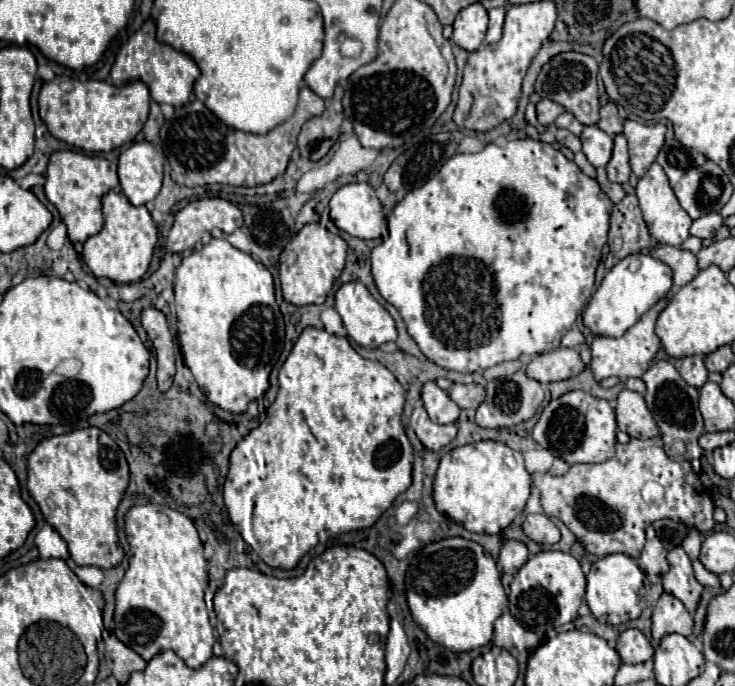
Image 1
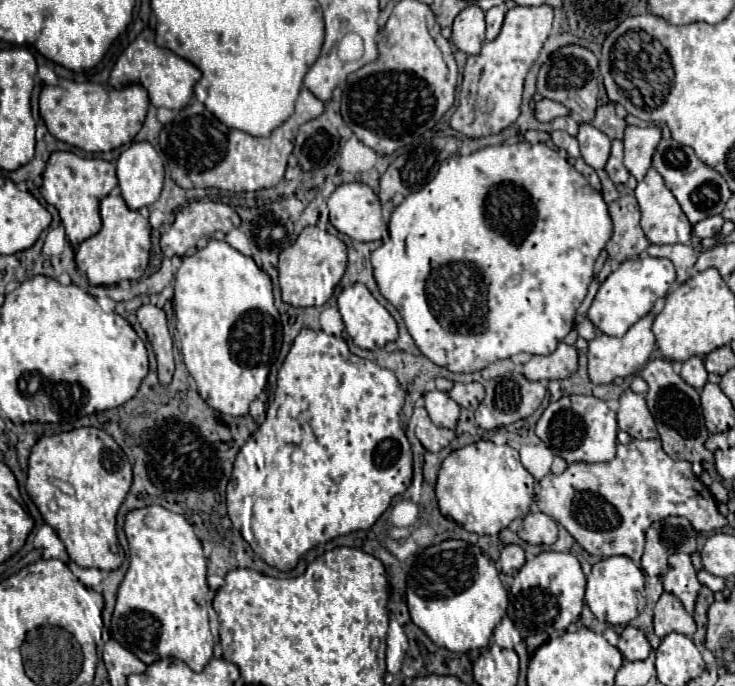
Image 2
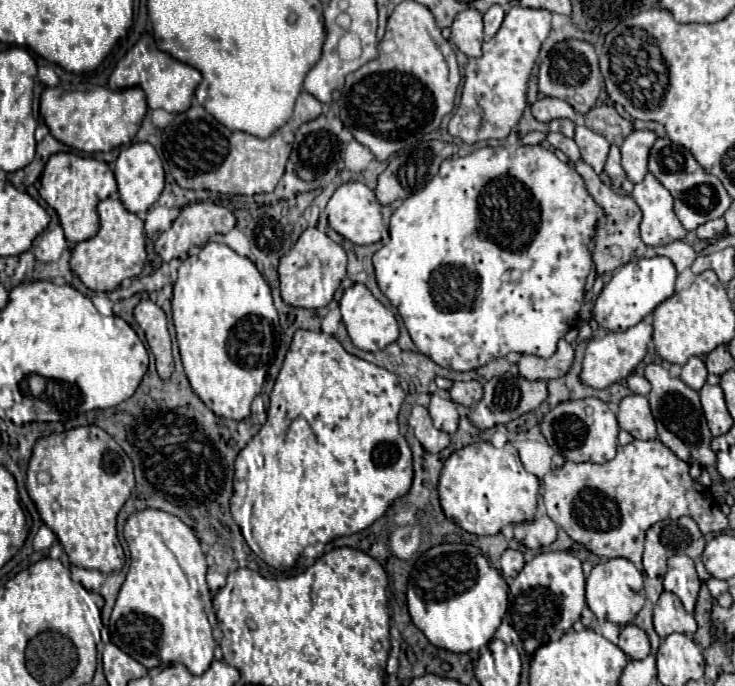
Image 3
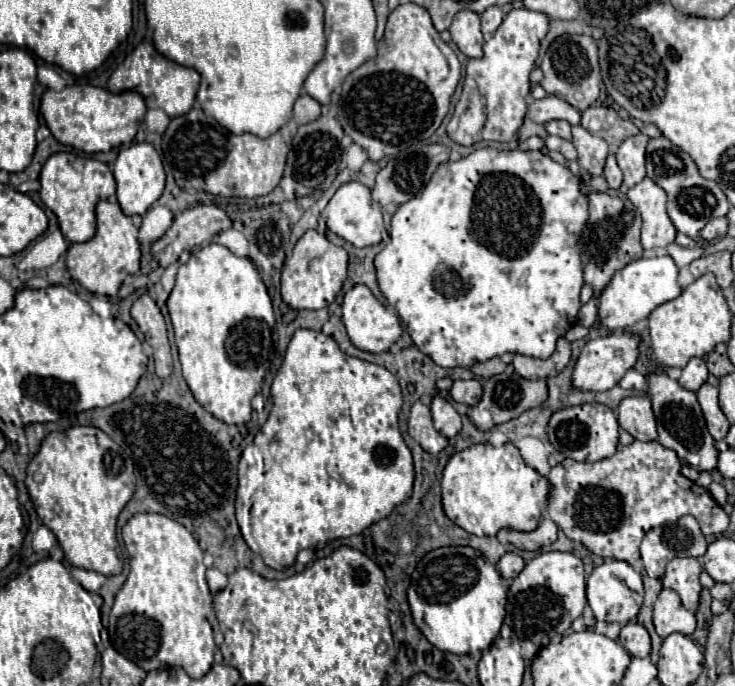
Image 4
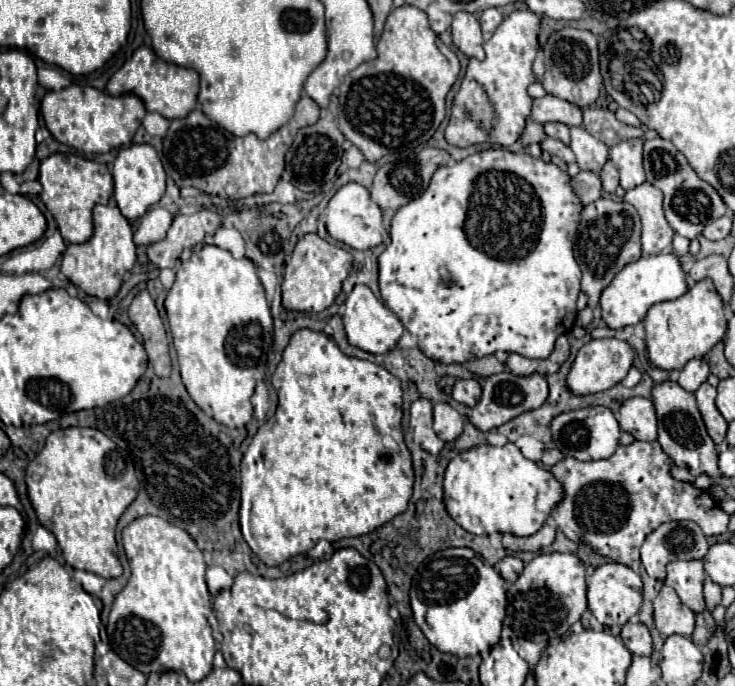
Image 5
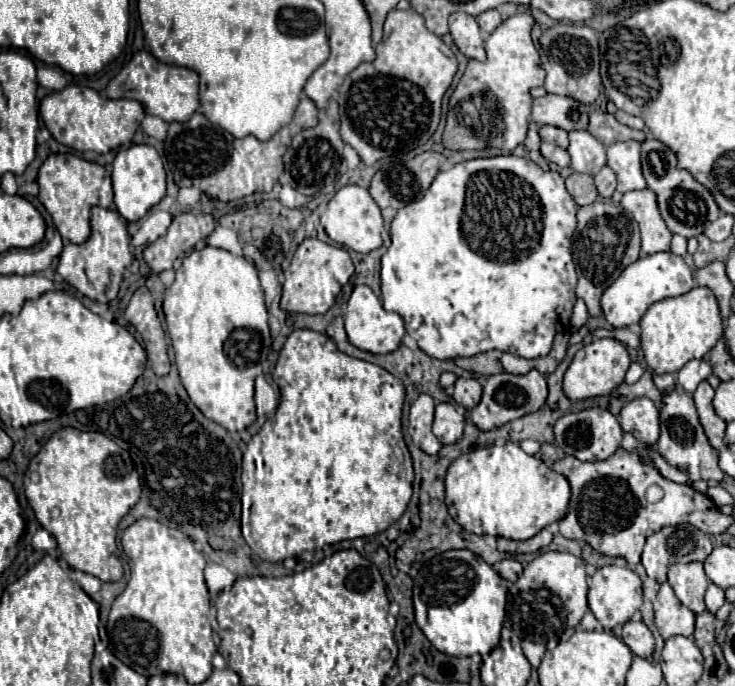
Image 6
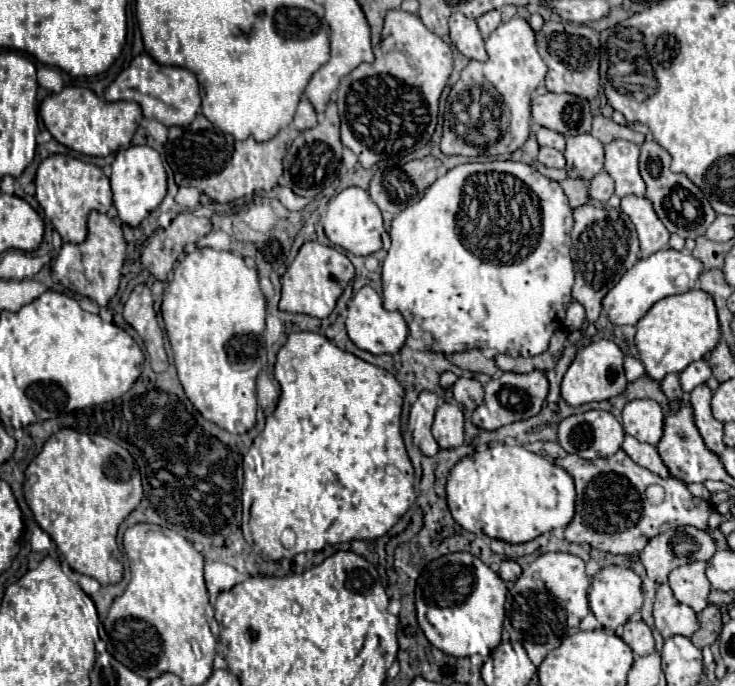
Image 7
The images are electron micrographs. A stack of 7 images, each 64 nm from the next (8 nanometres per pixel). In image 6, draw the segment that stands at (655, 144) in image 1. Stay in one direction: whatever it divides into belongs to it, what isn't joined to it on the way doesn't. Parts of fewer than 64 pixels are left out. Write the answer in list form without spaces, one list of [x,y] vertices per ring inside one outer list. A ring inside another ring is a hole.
[[[616,142],[606,148],[608,152],[608,166],[618,176],[618,192],[628,190],[642,190],[646,188],[646,180],[640,168],[640,142]]]

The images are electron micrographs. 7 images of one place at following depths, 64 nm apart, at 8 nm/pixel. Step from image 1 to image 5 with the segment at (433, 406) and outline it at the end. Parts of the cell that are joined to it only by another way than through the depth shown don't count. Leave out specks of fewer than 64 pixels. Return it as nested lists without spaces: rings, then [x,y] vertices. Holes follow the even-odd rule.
[[[446,402],[434,404],[434,432],[444,442],[452,442],[462,434],[462,416]]]

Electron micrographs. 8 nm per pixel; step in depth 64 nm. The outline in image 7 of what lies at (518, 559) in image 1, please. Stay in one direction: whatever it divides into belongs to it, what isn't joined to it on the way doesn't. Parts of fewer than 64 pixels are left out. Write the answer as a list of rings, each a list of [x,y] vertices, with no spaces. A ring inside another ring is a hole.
[[[502,560],[498,574],[500,574],[500,578],[502,578],[502,580],[506,580],[506,582],[508,582],[508,580],[510,580],[510,582],[514,582],[514,580],[522,574],[522,568],[518,566],[518,562],[516,562],[516,560]]]

